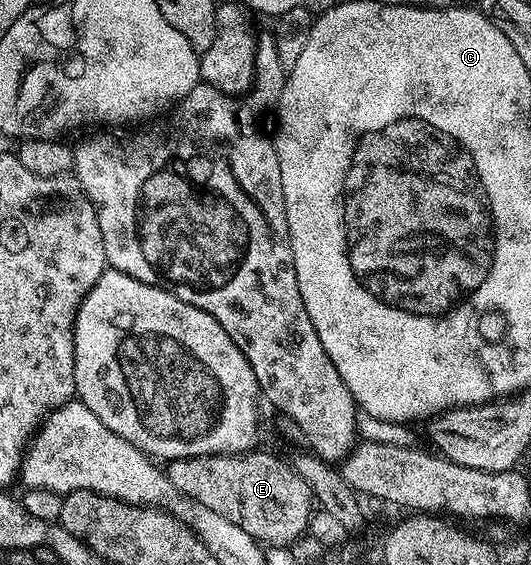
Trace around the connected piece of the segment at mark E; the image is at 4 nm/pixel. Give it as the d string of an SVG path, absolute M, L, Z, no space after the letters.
M247 451L220 453L217 457L179 457L165 466L166 478L178 493L224 515L236 527L244 527L263 546L290 547L310 527L312 490L289 460L281 461L270 453Z

